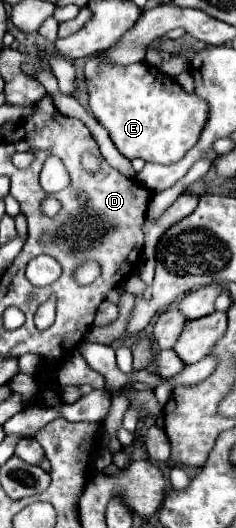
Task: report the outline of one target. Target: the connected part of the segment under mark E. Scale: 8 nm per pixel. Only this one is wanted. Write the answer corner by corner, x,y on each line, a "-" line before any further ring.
98,57
89,58
84,67
89,82
89,110
109,132
117,150
133,158
155,164
179,162
191,150
207,122
207,104
195,94
187,94
175,78
159,68
137,62
129,66
99,66

